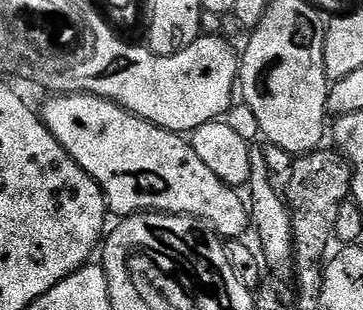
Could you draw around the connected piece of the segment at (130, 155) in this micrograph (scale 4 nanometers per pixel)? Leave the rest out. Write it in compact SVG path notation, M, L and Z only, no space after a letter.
M88 93L82 94L59 94L57 96L47 97L48 100L43 104L42 110L40 106L40 117L46 126L52 132L52 136L65 148L70 156L76 160L76 164L80 164L80 168L84 168L84 172L88 172L88 176L92 176L96 180L96 184L100 184L100 188L106 196L106 204L111 215L129 216L132 214L140 214L143 212L159 212L161 214L188 214L191 218L201 218L204 222L209 222L213 226L215 232L226 240L238 240L243 237L242 233L251 225L251 207L248 205L247 199L242 198L235 187L228 185L224 180L220 180L220 176L216 176L216 172L212 172L212 168L208 168L208 164L204 164L204 160L200 160L200 156L196 156L193 145L181 133L168 131L163 127L144 118L138 118L137 115L130 113L124 107L119 106L117 102L101 98L98 95Z

